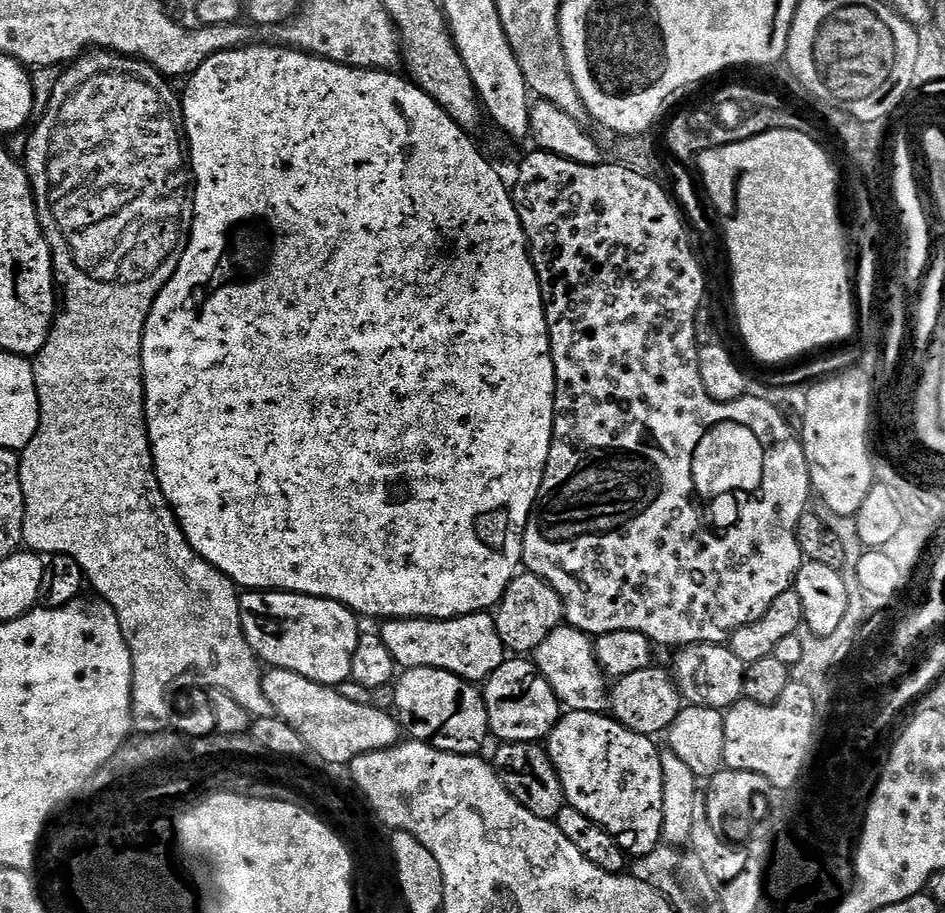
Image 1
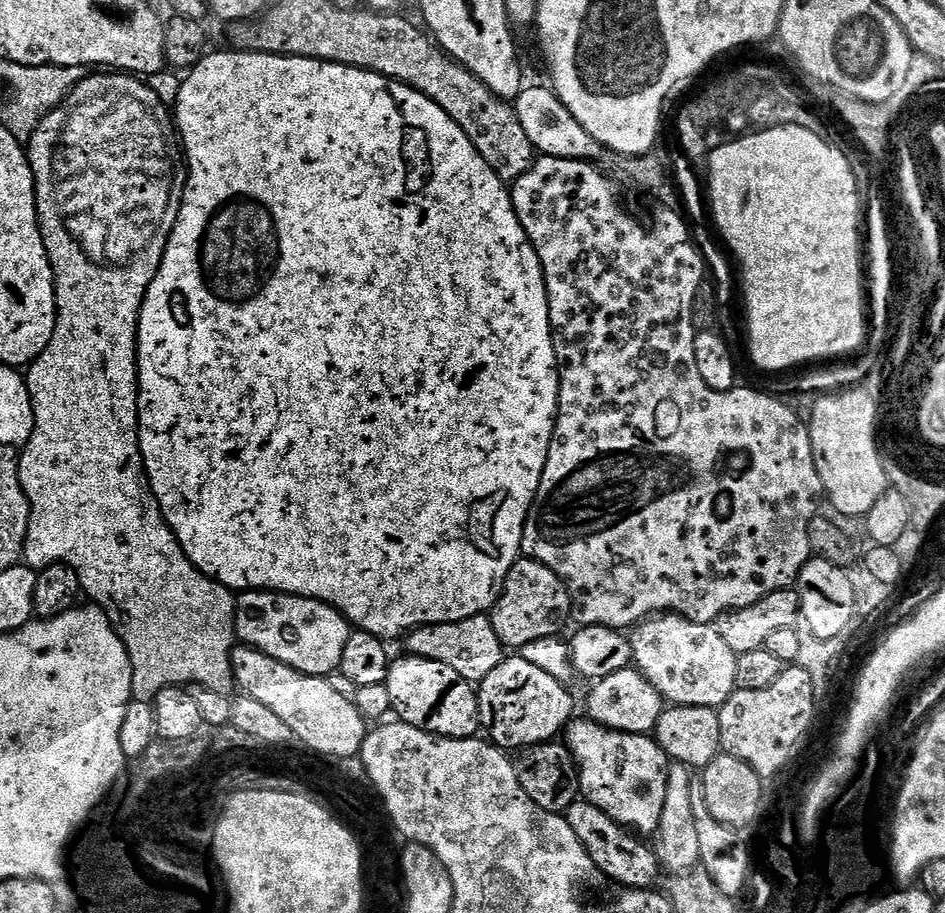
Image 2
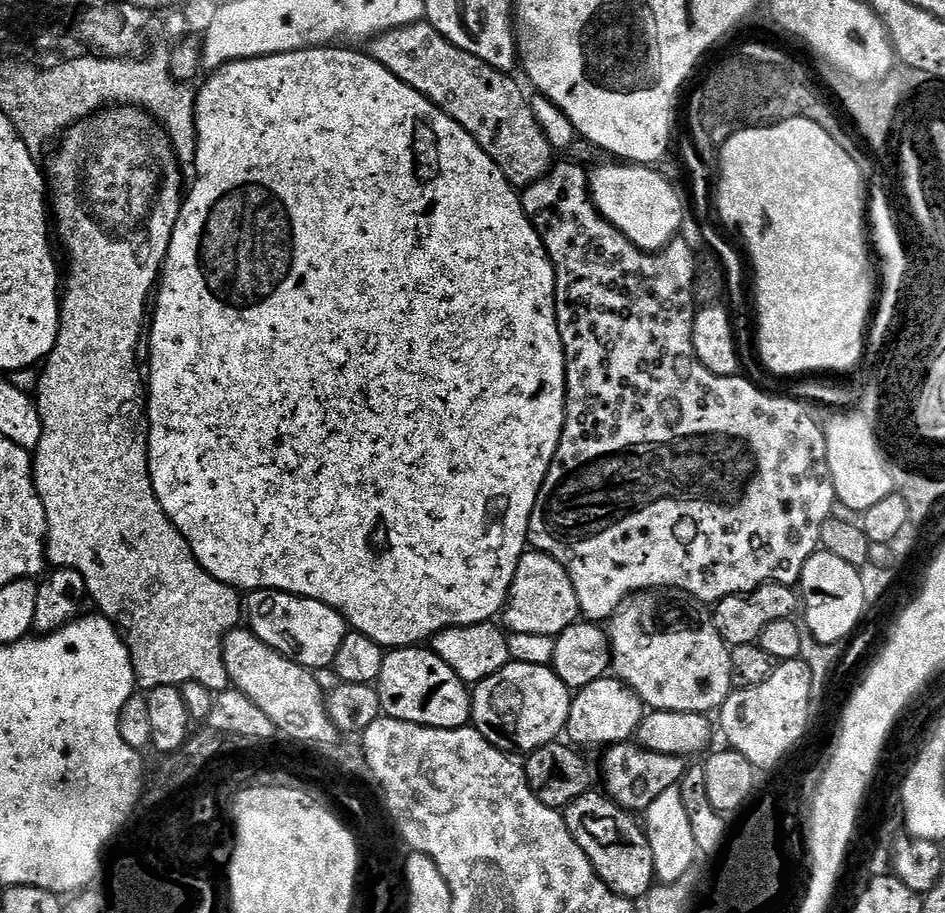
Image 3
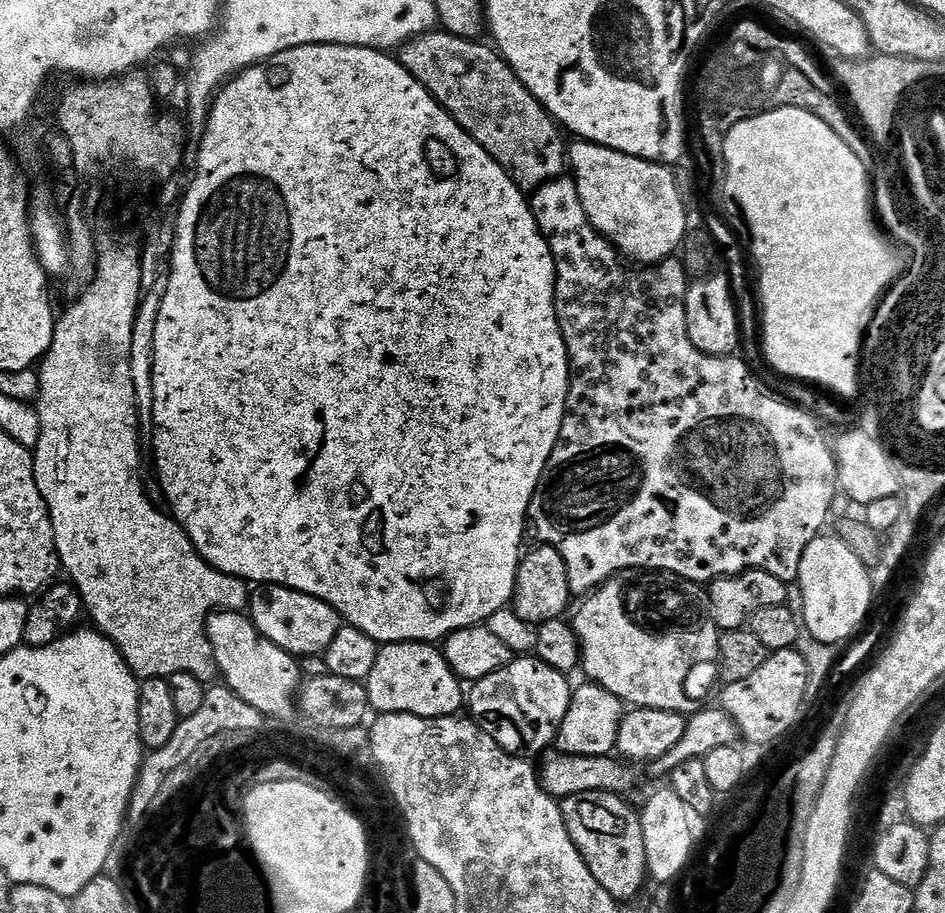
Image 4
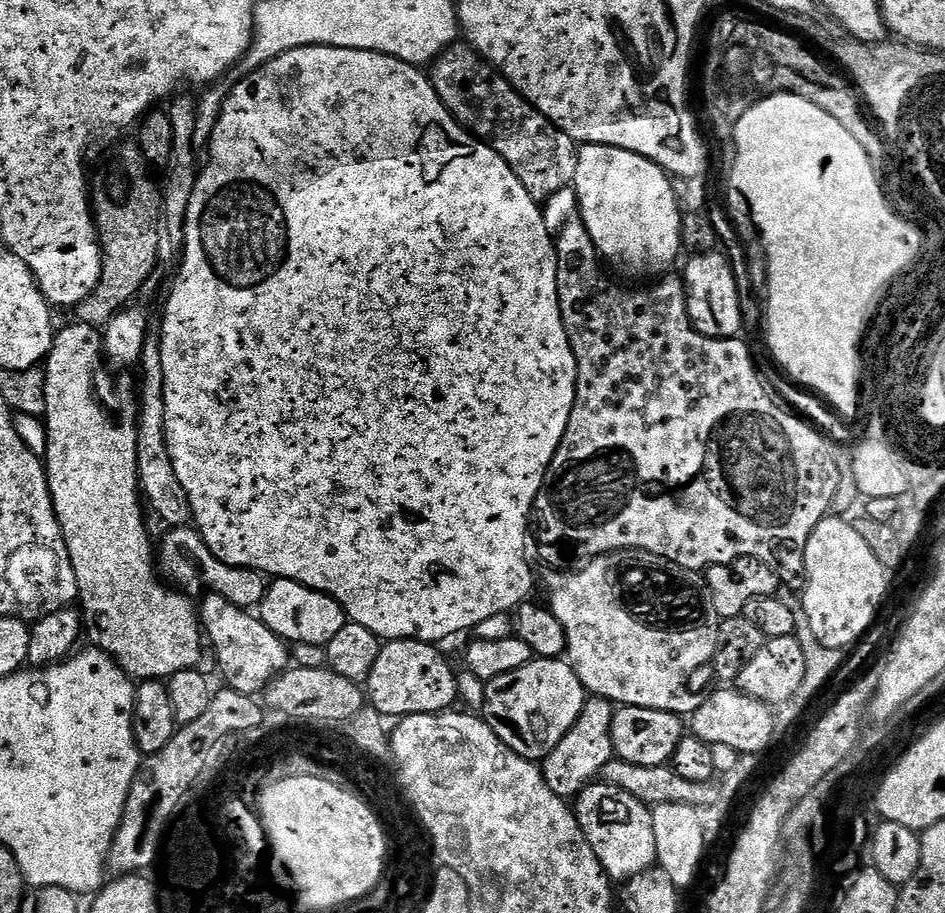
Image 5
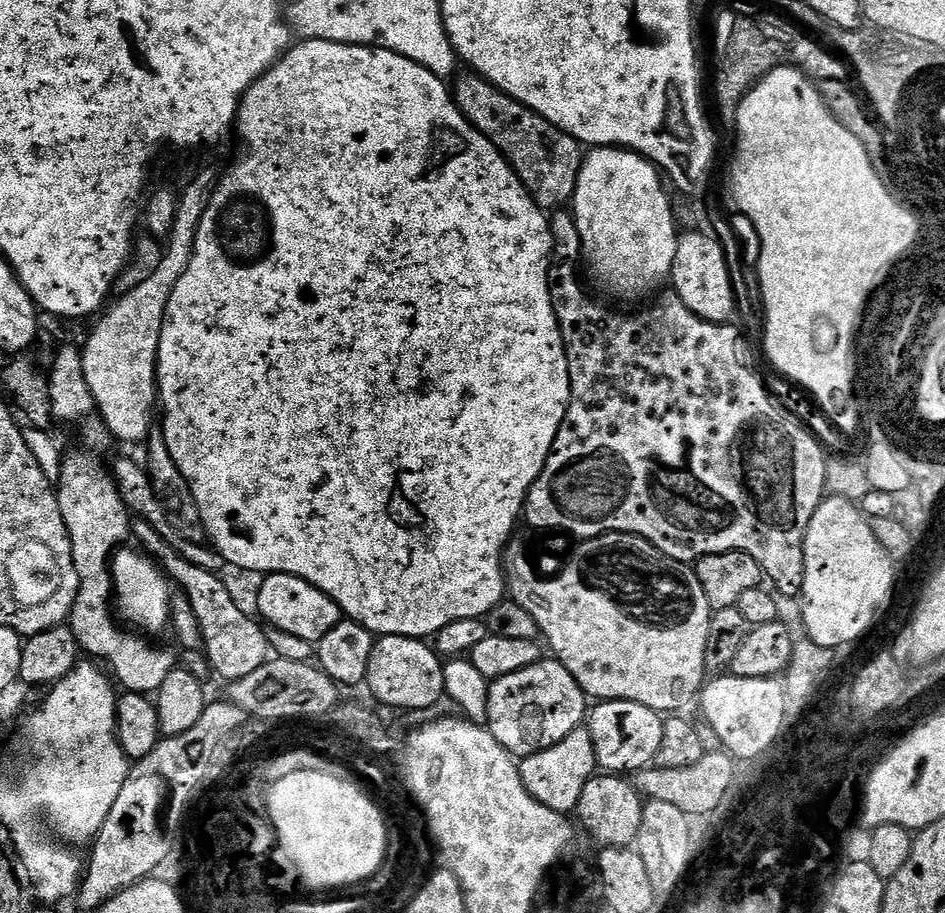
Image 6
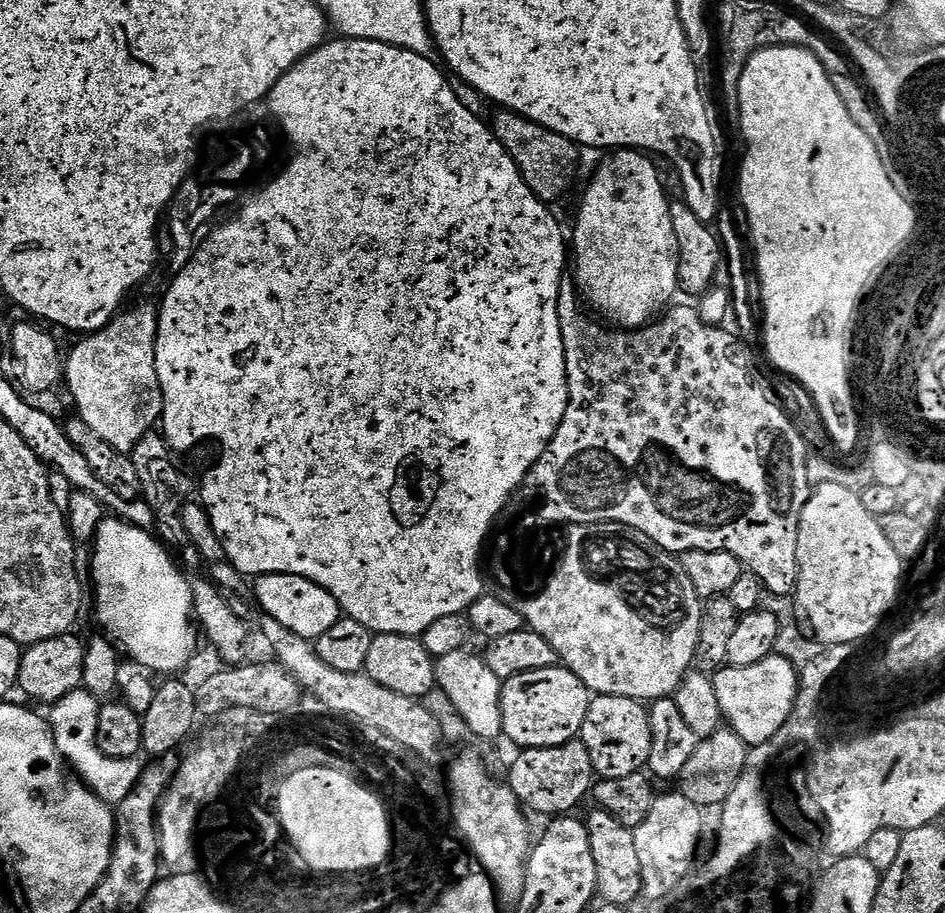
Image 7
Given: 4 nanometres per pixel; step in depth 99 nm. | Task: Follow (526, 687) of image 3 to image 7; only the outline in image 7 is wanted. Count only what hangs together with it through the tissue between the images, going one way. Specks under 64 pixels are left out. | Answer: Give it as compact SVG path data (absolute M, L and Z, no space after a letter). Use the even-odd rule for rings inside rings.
M557 666L547 668L546 670L530 670L526 674L518 674L514 678L503 681L500 690L503 733L509 735L521 750L562 746L566 742L579 737L582 730L582 722L586 722L586 710L588 709L589 699L588 687L569 668Z

